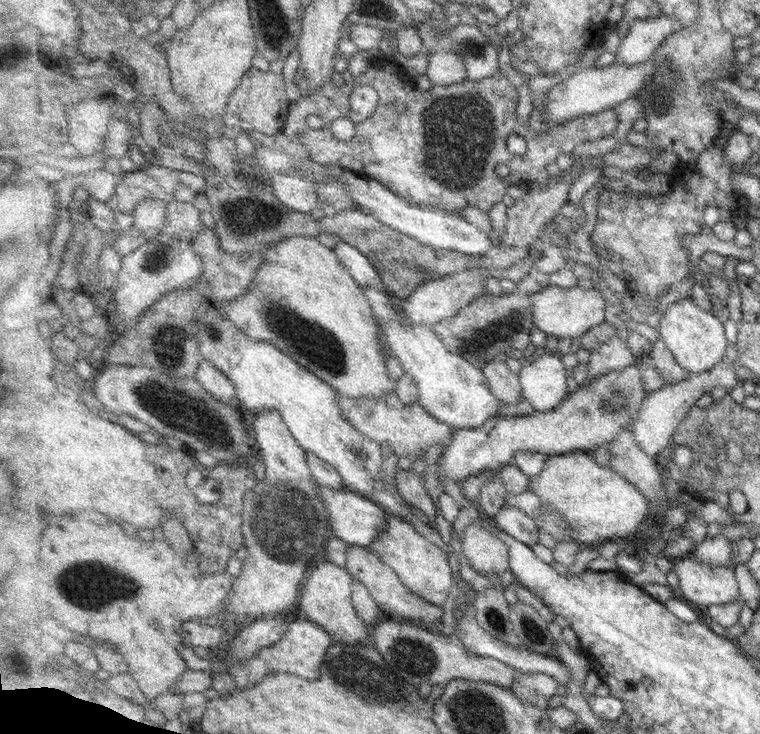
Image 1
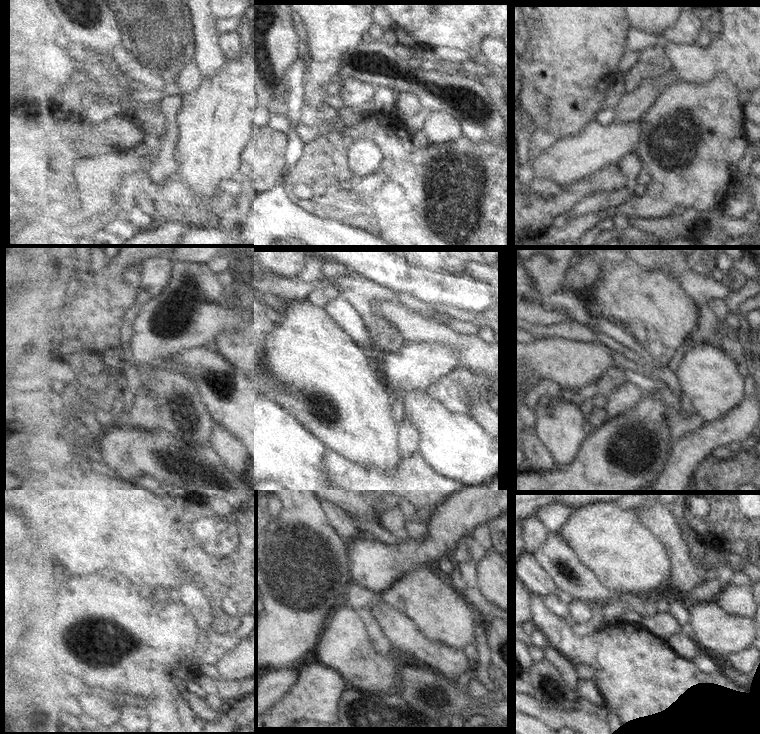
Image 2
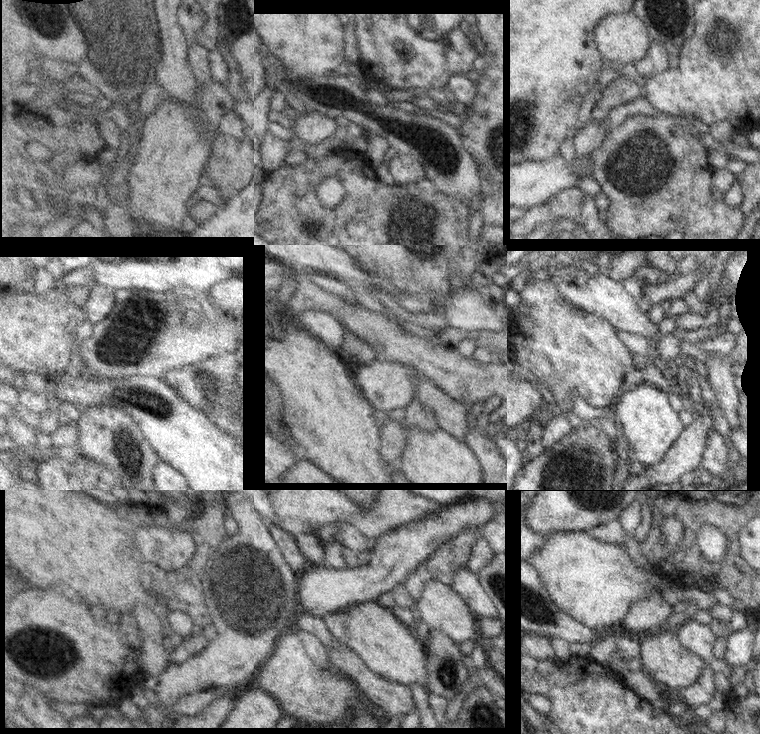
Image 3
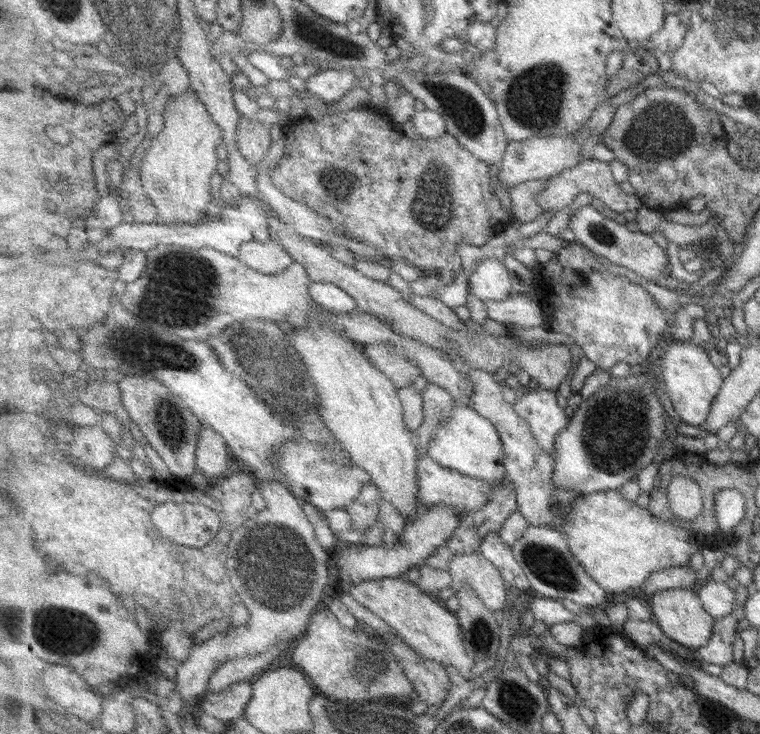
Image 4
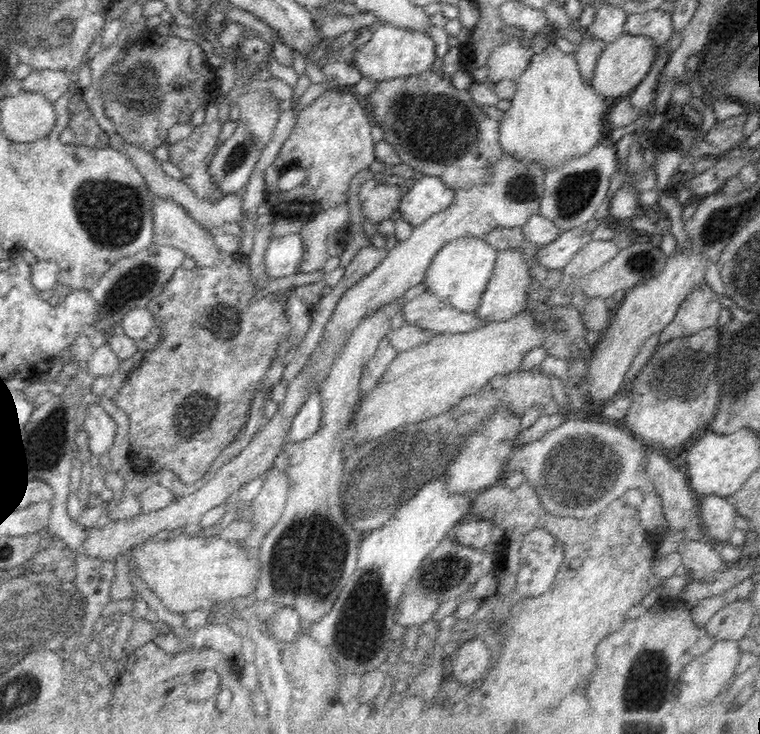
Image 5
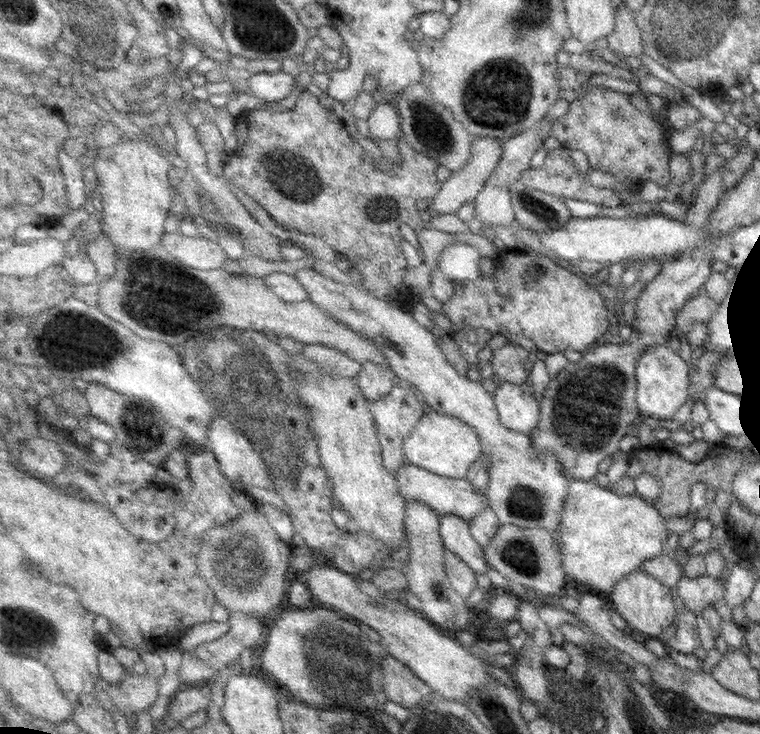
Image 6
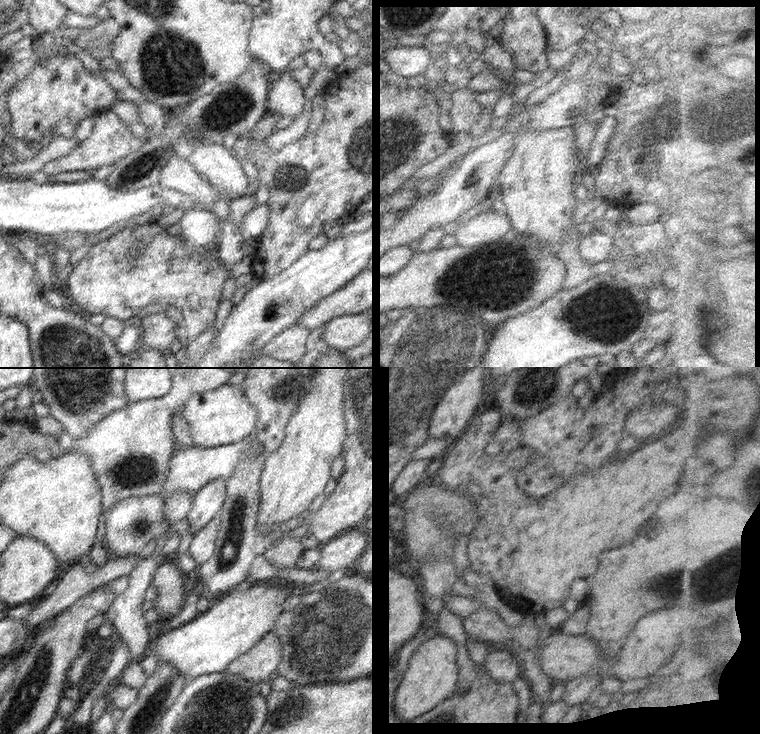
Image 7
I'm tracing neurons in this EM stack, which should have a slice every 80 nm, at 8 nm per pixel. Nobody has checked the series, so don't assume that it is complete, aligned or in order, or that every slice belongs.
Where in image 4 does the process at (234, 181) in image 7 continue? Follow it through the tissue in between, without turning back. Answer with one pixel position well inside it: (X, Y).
(540, 159)

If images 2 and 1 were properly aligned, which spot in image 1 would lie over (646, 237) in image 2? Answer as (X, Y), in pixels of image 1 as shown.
(635, 186)

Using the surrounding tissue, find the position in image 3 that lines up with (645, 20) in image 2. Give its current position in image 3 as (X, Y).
(615, 45)

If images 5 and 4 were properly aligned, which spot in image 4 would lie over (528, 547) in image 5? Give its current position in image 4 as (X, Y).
(198, 513)

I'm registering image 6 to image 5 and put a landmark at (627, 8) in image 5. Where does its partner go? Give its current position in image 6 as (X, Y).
(704, 609)

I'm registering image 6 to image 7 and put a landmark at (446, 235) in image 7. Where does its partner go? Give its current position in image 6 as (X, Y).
(225, 260)

